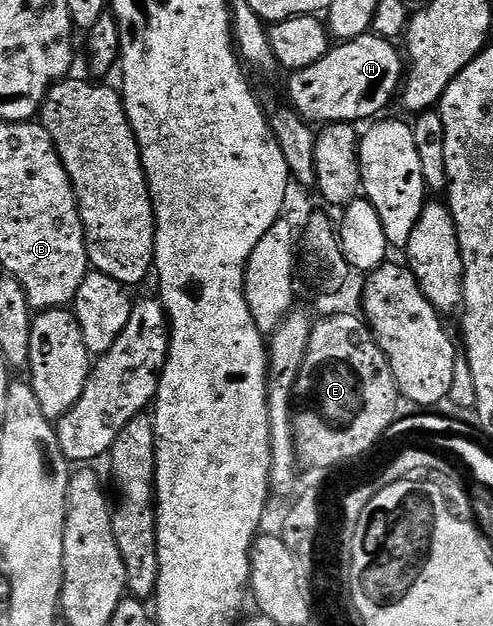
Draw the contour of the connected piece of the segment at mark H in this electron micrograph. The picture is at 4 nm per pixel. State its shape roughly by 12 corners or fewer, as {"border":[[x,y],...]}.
{"border":[[374,32],[288,77],[312,124],[360,124],[400,93],[405,58]]}

